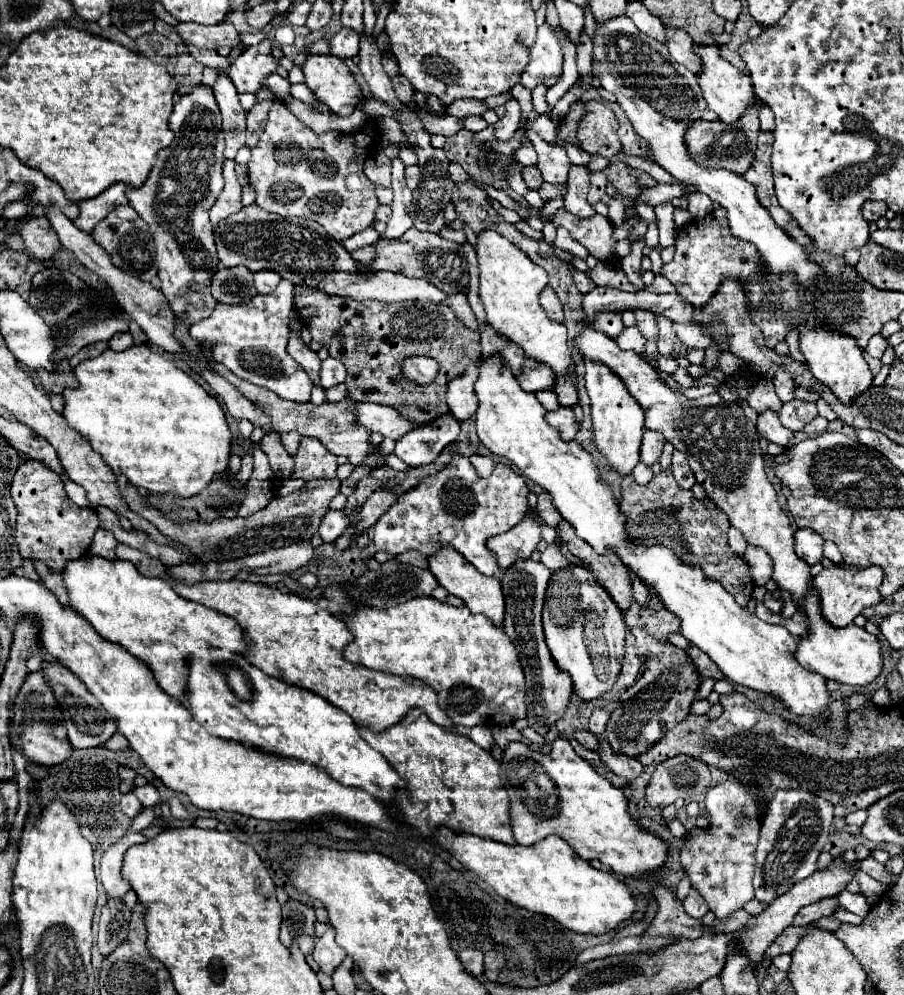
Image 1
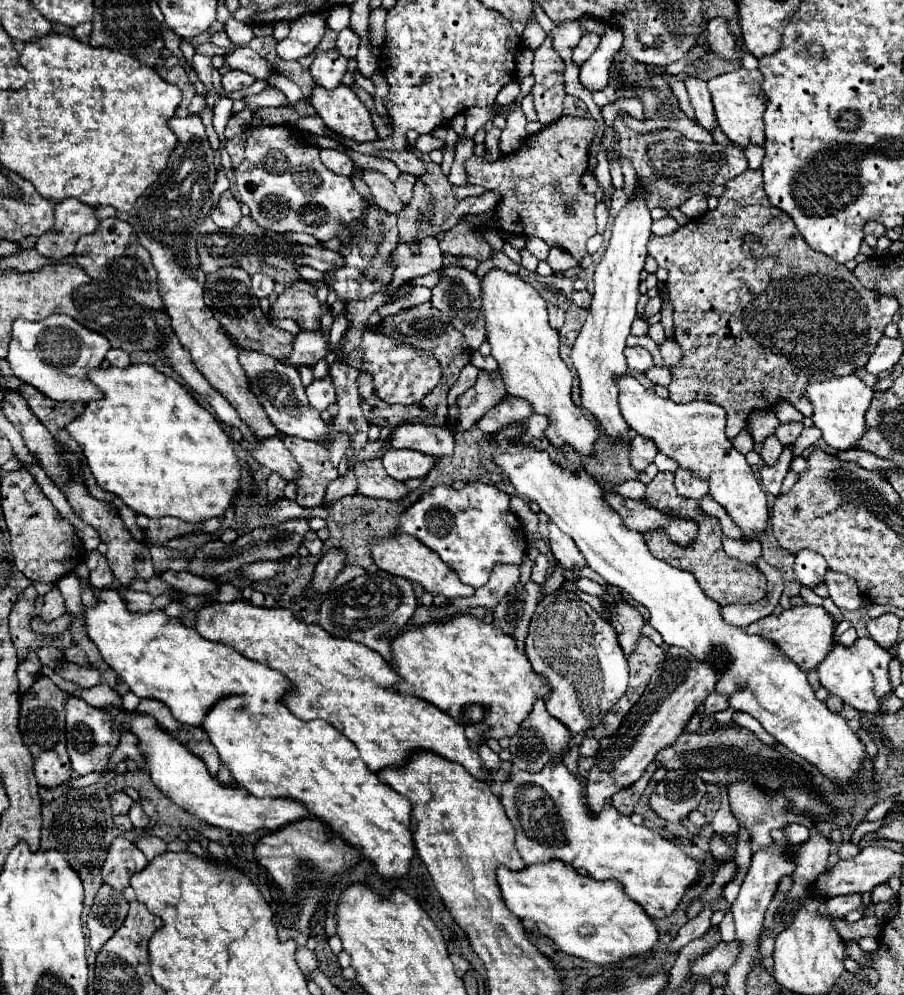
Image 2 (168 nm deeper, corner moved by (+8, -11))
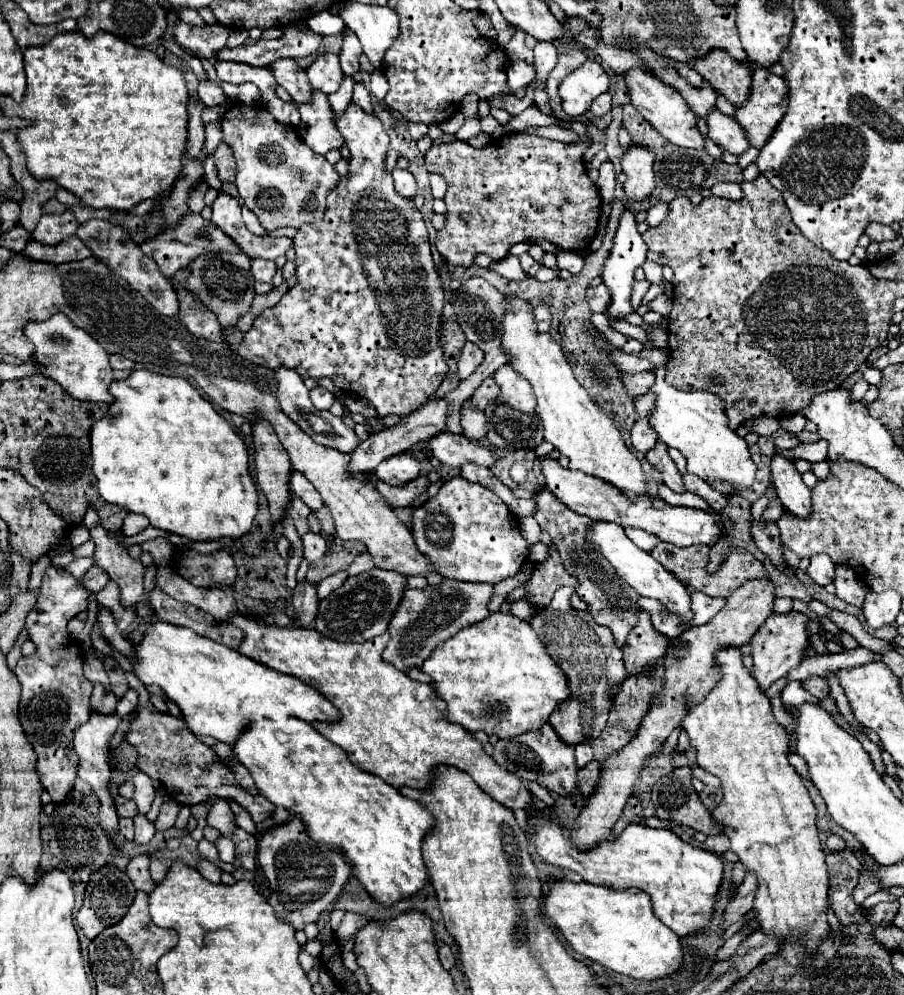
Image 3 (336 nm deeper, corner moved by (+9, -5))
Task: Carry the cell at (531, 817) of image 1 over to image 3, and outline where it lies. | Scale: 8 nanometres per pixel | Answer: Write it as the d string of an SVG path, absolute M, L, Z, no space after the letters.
M535 799L535 809L527 813L527 819L535 827L535 849L547 863L579 873L585 883L607 885L611 889L635 887L649 893L655 915L679 937L695 935L711 923L723 881L723 859L719 855L685 843L673 831L653 829L643 823L631 823L615 841L607 839L595 849L581 853L573 847L559 821L547 819L545 803L539 799Z

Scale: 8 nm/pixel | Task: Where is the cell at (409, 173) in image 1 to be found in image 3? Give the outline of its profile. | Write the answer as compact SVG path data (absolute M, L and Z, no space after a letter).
M393 169L393 179L395 179L395 191L401 195L401 197L407 197L411 199L417 191L417 185L415 185L415 179L409 171L403 171L403 169Z

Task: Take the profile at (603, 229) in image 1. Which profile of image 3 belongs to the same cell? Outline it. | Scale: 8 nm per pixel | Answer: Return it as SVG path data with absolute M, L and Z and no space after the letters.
M507 133L501 137L491 137L487 147L473 149L465 141L433 145L425 155L425 165L429 173L439 173L447 181L445 193L445 227L437 231L435 247L453 267L471 267L475 255L485 253L493 261L501 261L509 255L515 243L527 239L543 239L565 251L589 249L597 235L601 217L601 197L595 183L589 179L583 163L583 153L589 149L591 141L569 145L527 133Z

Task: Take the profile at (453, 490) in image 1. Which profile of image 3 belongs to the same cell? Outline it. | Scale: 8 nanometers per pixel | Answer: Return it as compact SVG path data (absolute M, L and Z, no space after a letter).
M463 477L445 481L437 497L415 509L413 539L441 577L489 585L513 577L527 561L529 547L507 505L493 491Z

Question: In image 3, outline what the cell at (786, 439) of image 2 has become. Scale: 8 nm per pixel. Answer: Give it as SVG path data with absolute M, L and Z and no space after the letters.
M783 433L783 435L779 435L779 437L775 439L775 445L777 445L779 449L791 449L791 447L797 447L797 445L799 445L799 439L797 439L797 435L793 435L793 433Z

